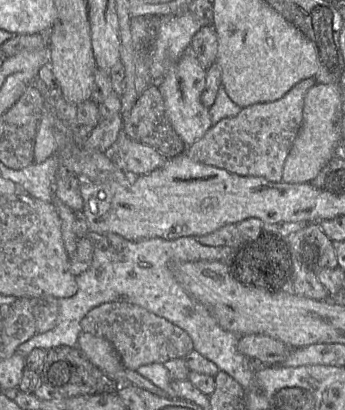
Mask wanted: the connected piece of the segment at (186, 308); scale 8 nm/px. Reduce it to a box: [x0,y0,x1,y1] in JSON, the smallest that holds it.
[16,232,256,391]

